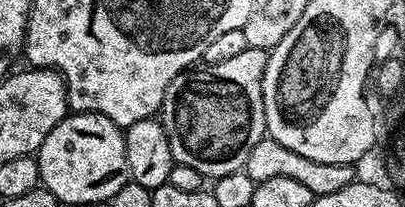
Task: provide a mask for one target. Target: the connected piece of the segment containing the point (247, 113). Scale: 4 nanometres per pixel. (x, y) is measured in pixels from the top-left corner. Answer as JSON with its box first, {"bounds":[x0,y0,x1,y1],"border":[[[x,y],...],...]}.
{"bounds":[162,47,267,178],"border":[[[248,47],[242,50],[242,54],[226,58],[226,62],[193,66],[170,82],[164,95],[162,123],[166,138],[170,138],[170,150],[175,163],[190,166],[205,178],[225,176],[243,169],[246,158],[250,158],[250,150],[254,150],[254,145],[266,136],[262,78],[267,61],[267,51]]]}

